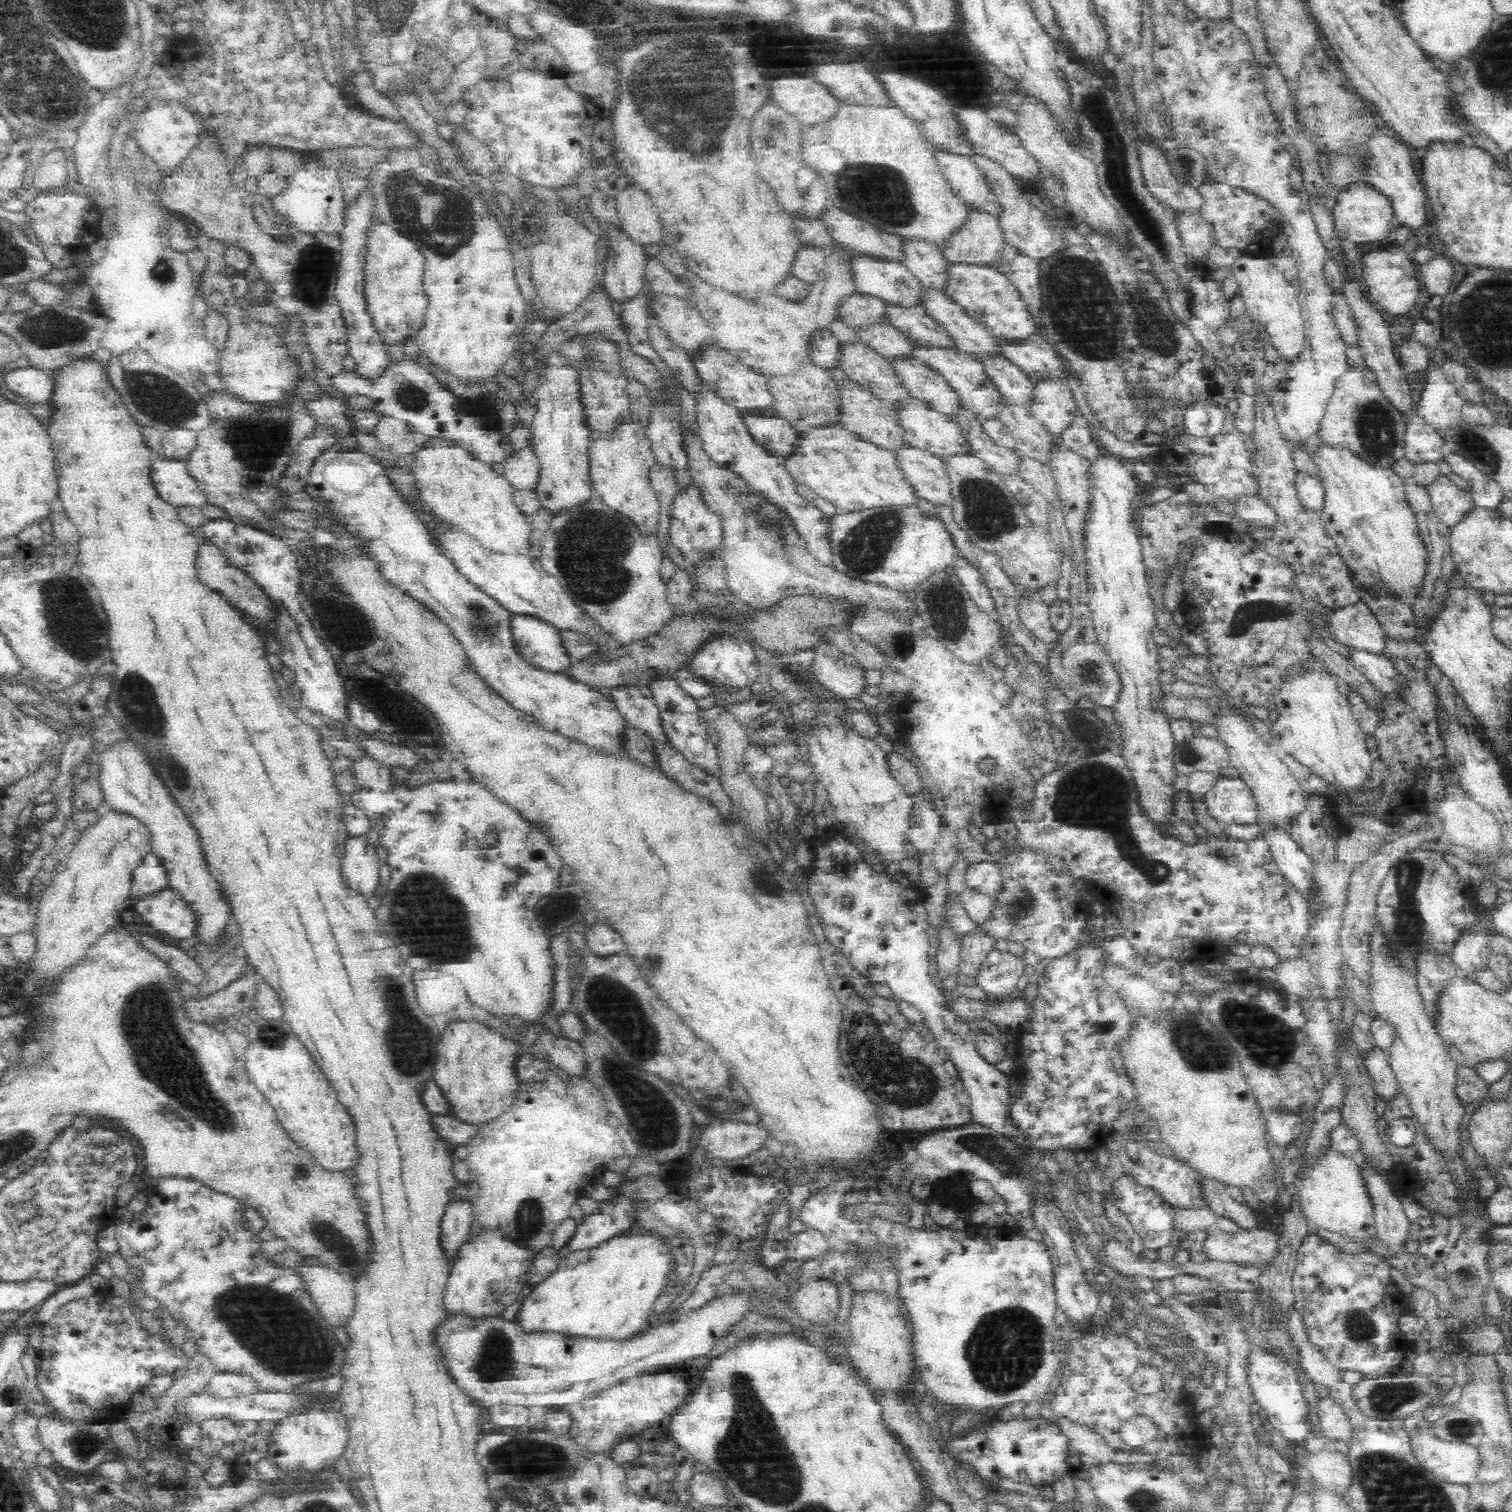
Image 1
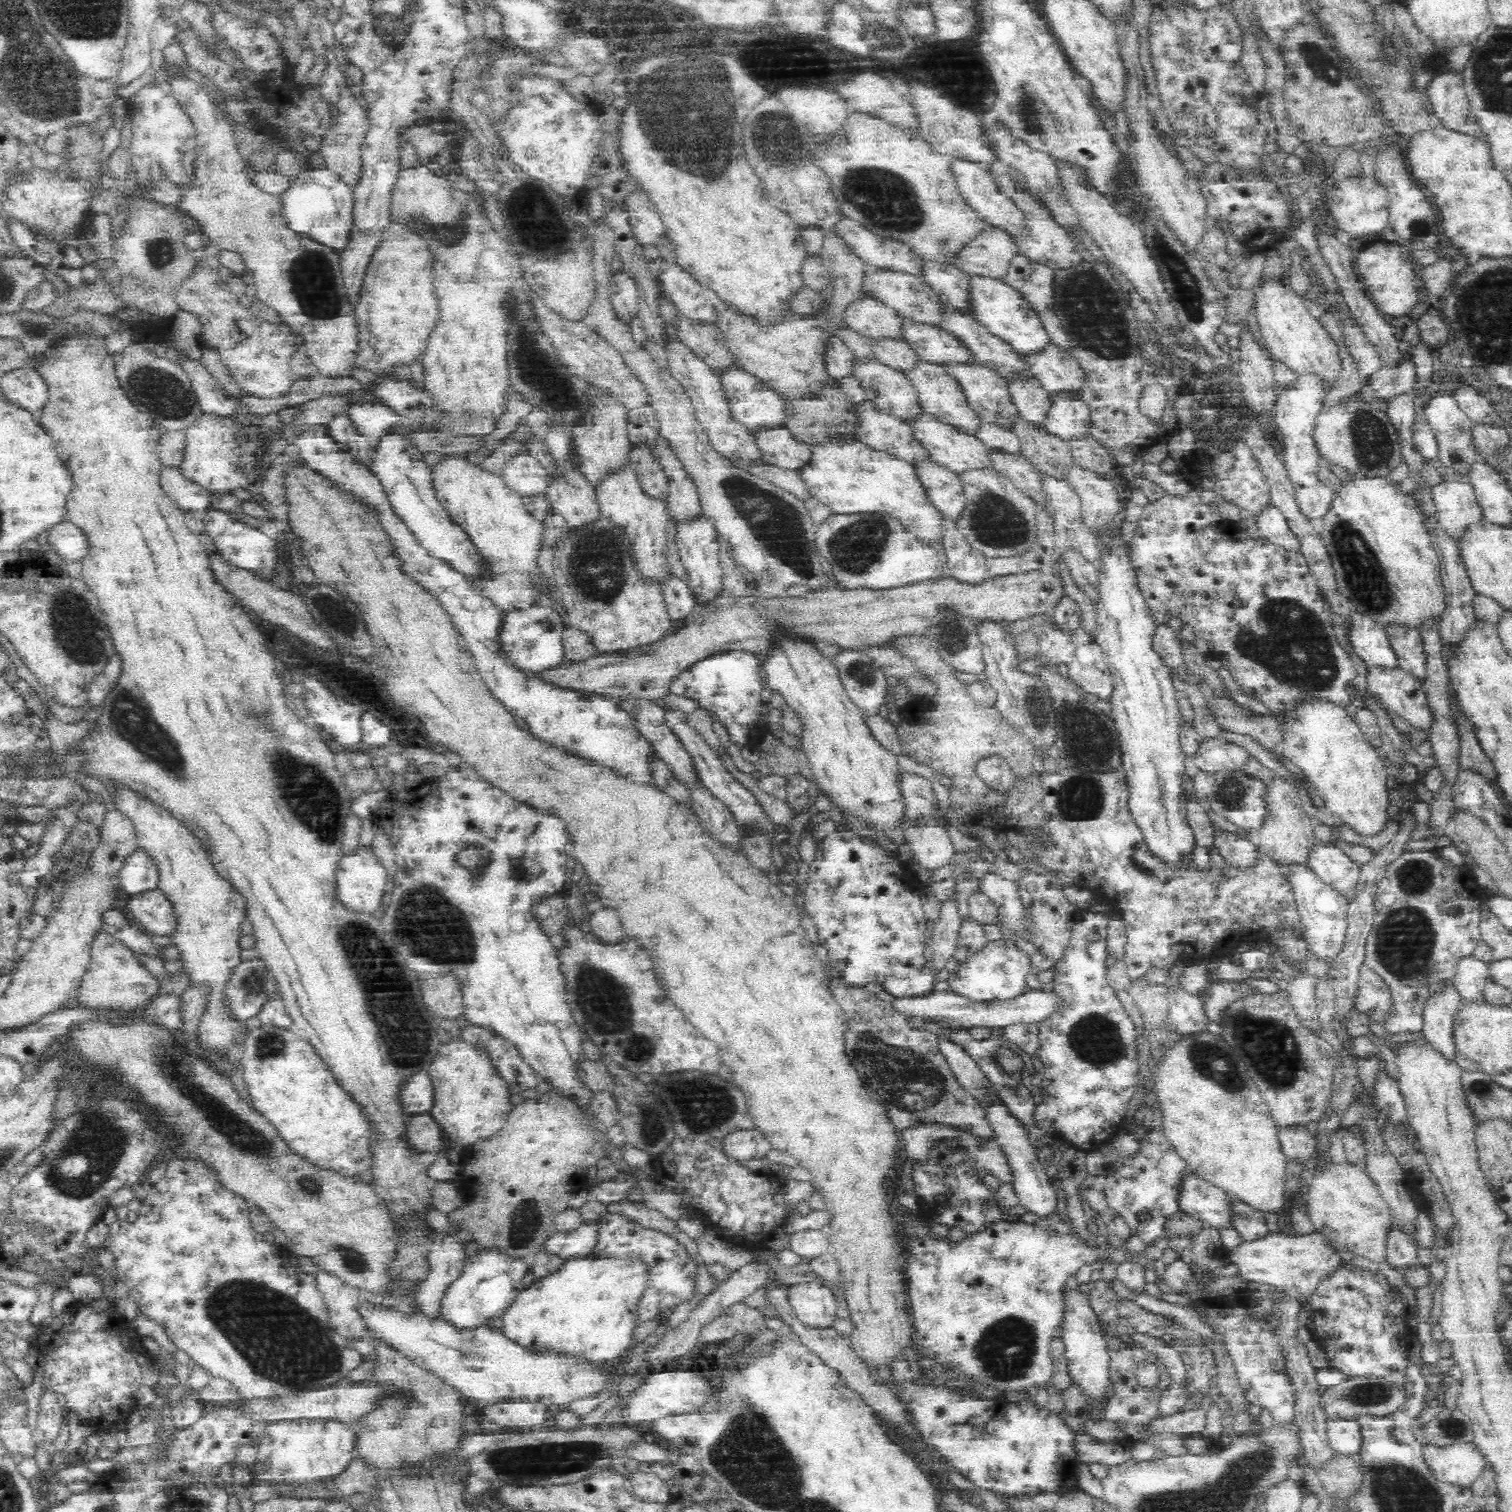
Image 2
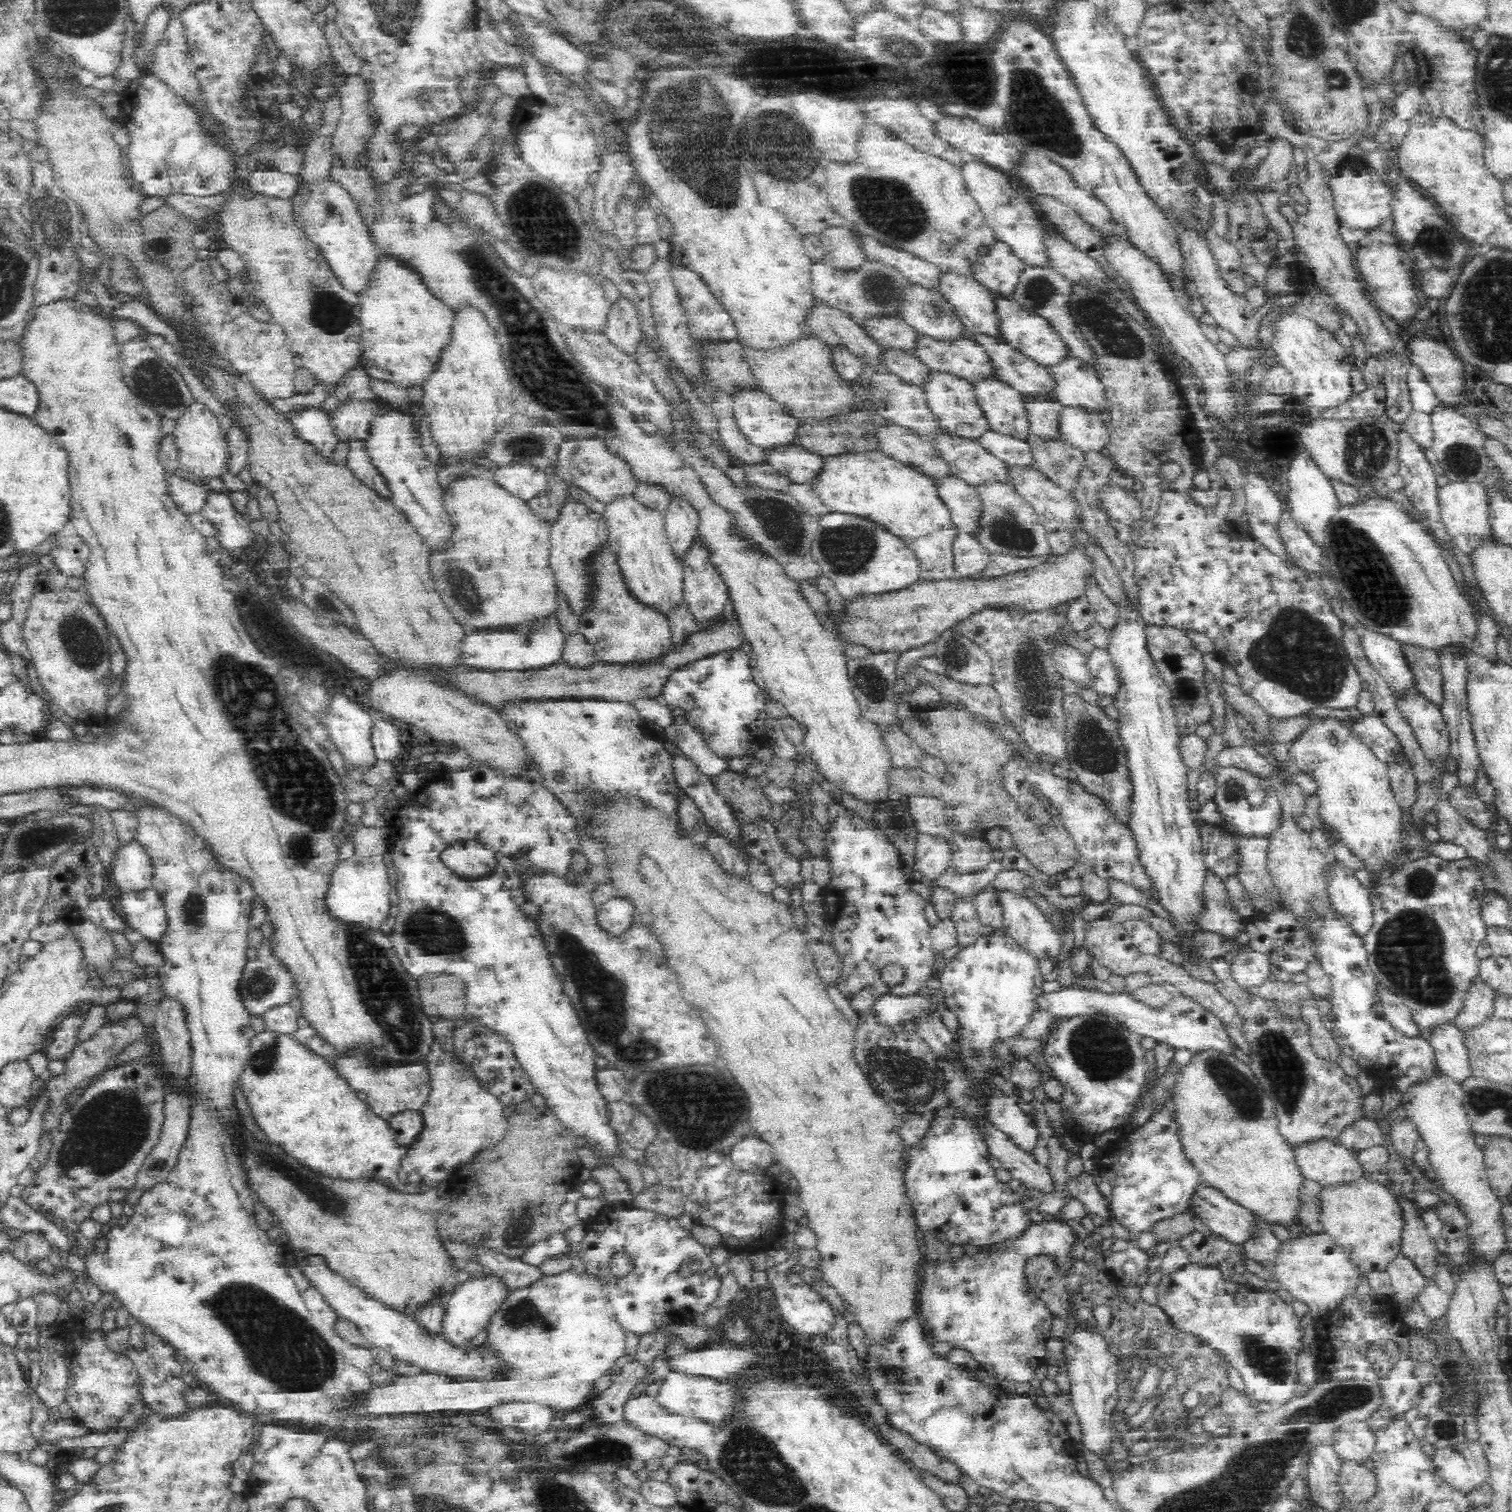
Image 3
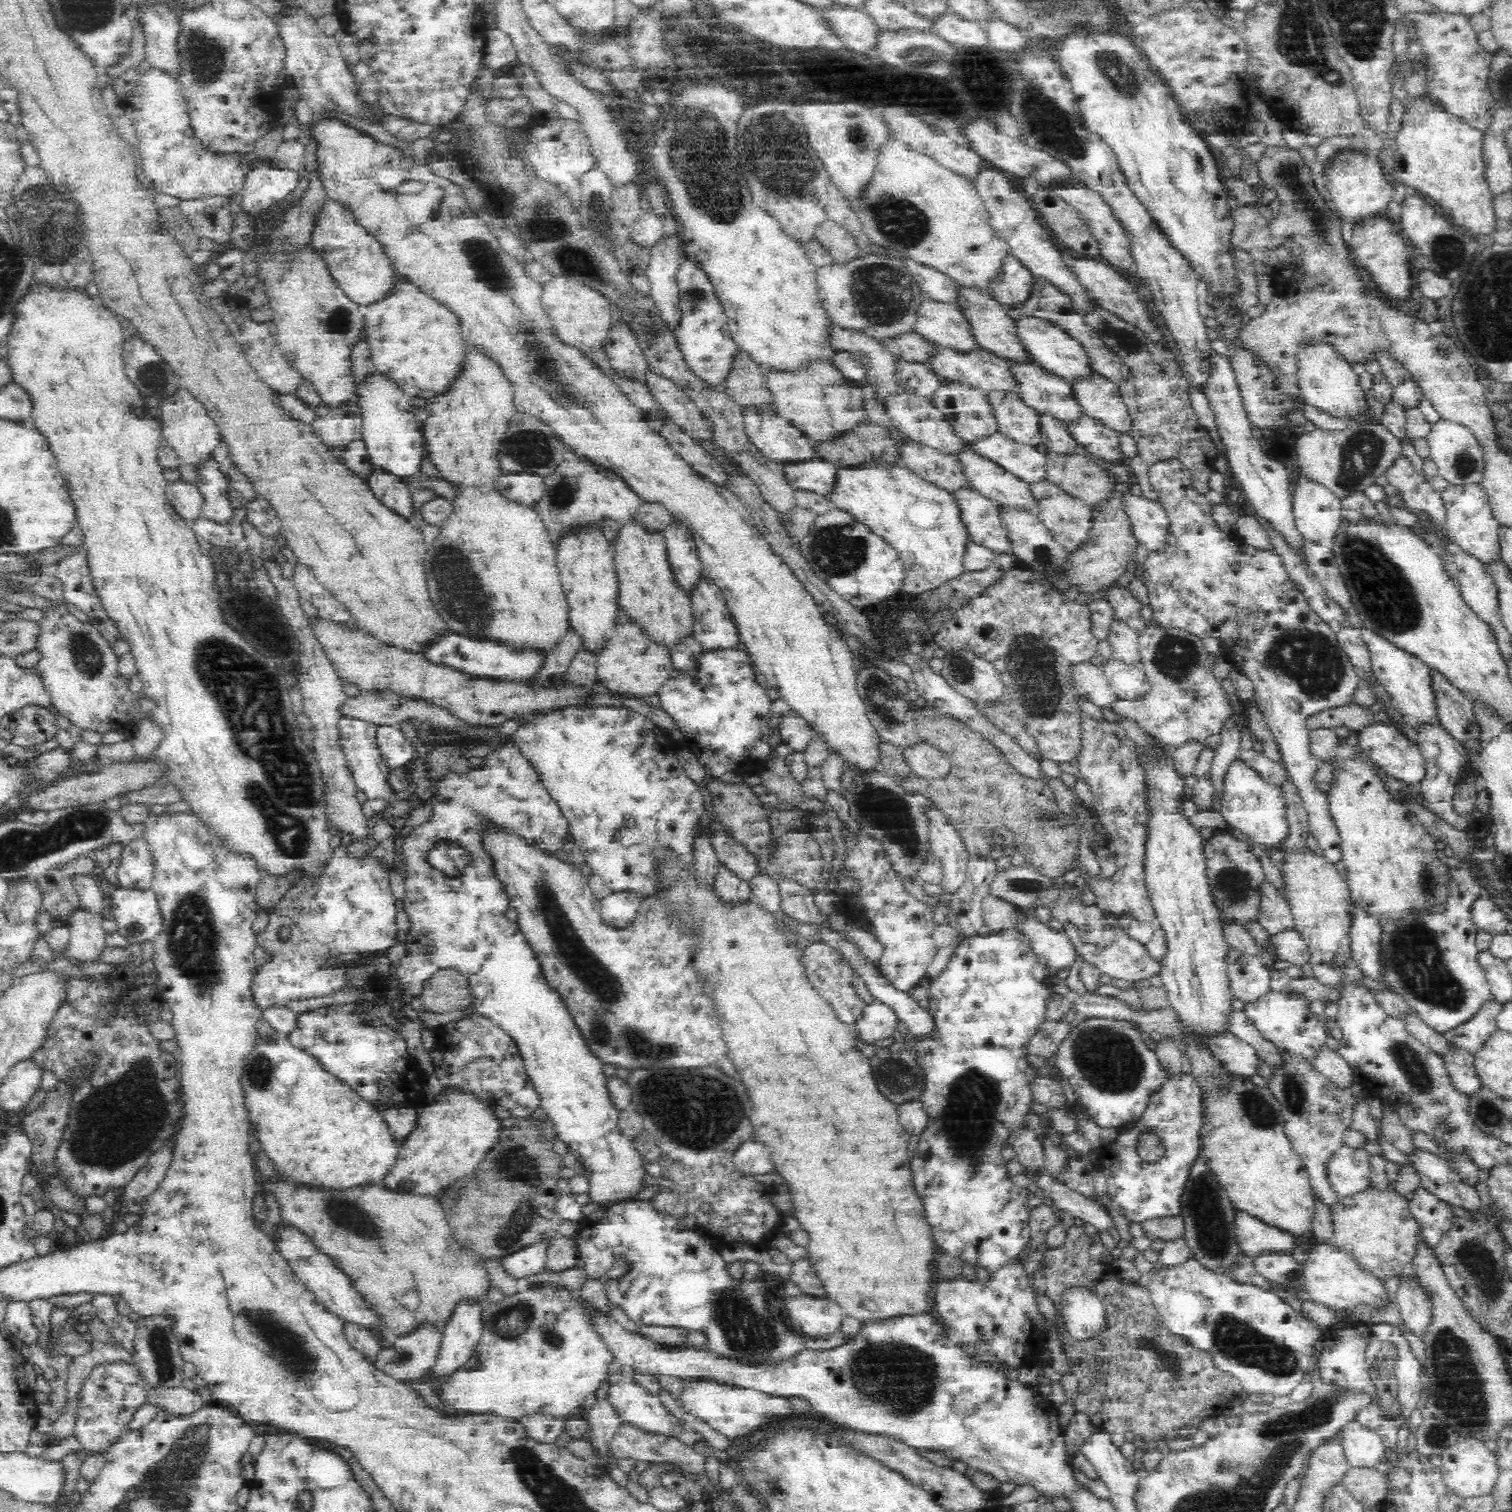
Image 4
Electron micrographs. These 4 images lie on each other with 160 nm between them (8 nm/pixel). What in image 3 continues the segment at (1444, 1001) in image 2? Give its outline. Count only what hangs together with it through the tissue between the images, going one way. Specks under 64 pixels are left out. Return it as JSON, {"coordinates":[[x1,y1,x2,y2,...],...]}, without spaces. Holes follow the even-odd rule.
{"coordinates":[[1448,1019,1433,1026,1429,1041,1437,1068,1460,1084,1472,1076,1462,1031,1453,1019]]}

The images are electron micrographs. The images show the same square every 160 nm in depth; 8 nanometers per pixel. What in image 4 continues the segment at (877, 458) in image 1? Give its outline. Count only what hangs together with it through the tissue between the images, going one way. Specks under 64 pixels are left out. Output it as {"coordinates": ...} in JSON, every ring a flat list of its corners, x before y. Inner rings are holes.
{"coordinates":[[864,462,839,466,833,487,826,497,832,508,850,514,857,522,868,526,872,533,880,535,896,549,900,560,903,561,905,572,900,592,918,596,920,593,940,588,965,572,962,555,969,537,951,493,920,478,899,462]]}

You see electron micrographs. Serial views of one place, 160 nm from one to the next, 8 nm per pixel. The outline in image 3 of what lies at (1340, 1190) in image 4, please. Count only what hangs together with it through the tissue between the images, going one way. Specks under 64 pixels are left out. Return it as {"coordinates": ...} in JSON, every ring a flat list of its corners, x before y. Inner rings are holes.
{"coordinates":[[1330,1139,1300,1143,1296,1148,1293,1148,1293,1154,1303,1178,1317,1182,1322,1187,1342,1181,1355,1181,1356,1178,1360,1178,1364,1174,1361,1164,1356,1159,1355,1152,1345,1150,1340,1144,1336,1144]]}

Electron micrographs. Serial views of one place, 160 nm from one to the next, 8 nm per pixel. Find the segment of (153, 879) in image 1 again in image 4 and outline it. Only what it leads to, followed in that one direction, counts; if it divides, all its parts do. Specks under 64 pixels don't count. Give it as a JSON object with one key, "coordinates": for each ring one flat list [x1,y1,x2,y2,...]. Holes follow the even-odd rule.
{"coordinates":[[142,836,123,845,120,867,116,872,119,888,149,890,153,882,154,866,148,843]]}

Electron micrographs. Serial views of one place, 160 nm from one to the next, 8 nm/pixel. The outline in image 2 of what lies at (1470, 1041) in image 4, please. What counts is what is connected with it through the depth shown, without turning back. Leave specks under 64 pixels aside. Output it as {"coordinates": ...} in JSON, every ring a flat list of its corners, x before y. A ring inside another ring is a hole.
{"coordinates":[[1470,955,1461,956,1455,967,1454,981,1458,994,1469,1002,1484,1000,1483,986,1490,975,1490,964]]}

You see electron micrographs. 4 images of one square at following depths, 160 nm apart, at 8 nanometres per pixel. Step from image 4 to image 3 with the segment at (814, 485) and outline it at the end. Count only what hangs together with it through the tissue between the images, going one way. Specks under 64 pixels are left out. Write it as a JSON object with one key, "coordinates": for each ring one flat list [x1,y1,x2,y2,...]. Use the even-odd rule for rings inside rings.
{"coordinates":[[798,443,762,450,766,462,794,483,809,484,822,466,822,457,805,450]]}

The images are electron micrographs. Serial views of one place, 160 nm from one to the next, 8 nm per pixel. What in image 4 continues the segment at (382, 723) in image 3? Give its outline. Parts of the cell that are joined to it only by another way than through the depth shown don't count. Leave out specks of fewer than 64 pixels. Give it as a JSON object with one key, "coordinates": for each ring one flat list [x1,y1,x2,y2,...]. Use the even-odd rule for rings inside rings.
{"coordinates":[[377,726,376,740,388,768,404,767,416,758,414,747,406,740,399,726]]}

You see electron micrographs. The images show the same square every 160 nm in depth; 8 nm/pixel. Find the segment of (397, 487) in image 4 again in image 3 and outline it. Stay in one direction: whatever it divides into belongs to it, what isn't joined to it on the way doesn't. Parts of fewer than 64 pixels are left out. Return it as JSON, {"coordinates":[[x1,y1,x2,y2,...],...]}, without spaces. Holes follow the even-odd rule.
{"coordinates":[[349,438,347,442,350,444,350,453,346,468,350,469,352,474,364,483,364,486,375,490,382,498,388,498,390,491,387,489,384,477,371,464,366,441]]}

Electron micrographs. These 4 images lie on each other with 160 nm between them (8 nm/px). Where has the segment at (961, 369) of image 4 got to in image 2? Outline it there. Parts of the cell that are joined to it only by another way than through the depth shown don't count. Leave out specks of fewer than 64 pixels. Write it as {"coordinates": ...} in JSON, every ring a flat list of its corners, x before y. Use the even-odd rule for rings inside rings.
{"coordinates":[[901,319,901,336,924,361,942,366,947,362,974,363,970,351,938,325]]}

